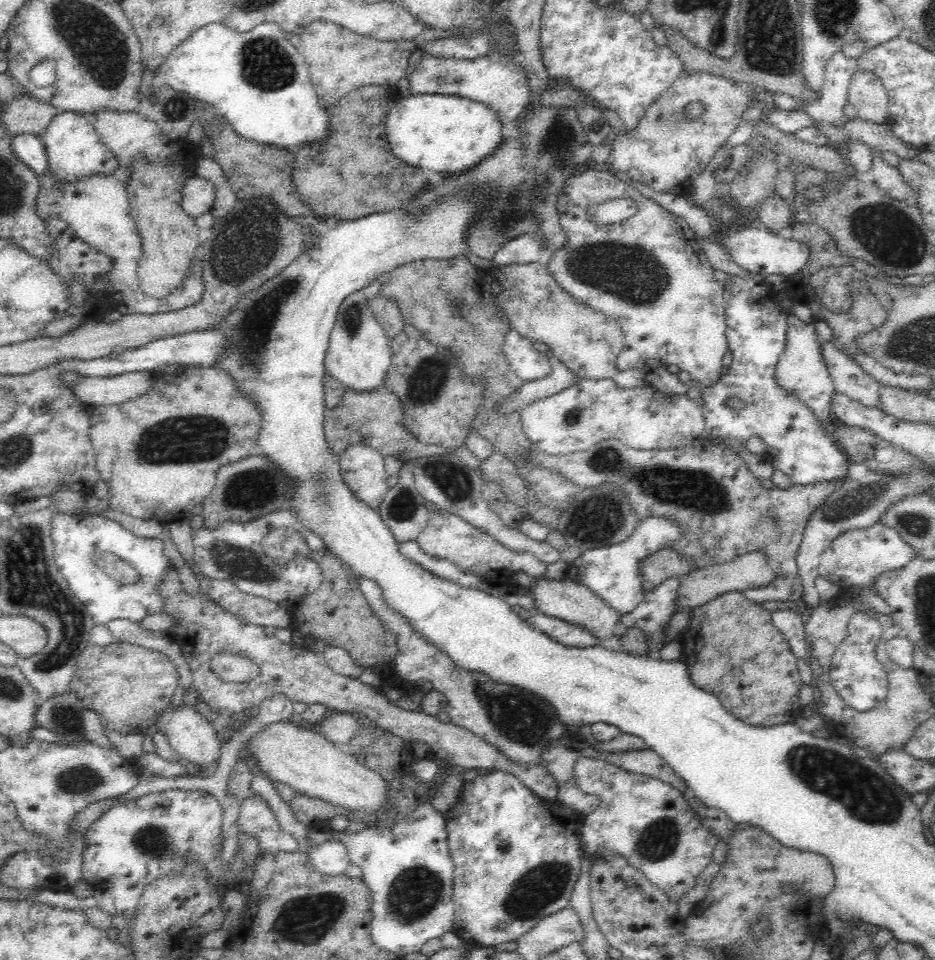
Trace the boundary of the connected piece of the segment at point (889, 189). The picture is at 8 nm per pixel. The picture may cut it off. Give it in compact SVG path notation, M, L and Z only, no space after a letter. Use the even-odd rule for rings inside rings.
M871 148L872 164L870 170L874 173L874 182L892 198L896 198L910 205L916 203L918 195L914 193L912 185L908 184L899 173L899 169L886 163L882 152Z

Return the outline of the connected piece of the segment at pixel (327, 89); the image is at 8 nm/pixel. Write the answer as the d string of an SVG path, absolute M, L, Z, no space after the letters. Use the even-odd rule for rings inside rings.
M324 20L307 25L300 37L300 54L308 64L310 82L323 106L356 92L360 86L395 85L407 74L409 57L418 48L415 42L382 43Z

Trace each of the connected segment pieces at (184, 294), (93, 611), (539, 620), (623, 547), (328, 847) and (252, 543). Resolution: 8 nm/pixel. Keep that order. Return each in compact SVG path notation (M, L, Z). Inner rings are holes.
M48 168L38 175L38 196L36 196L36 215L46 222L50 219L62 219L74 231L76 237L84 243L94 247L96 251L104 253L113 264L108 272L107 282L115 301L116 310L125 314L156 314L172 312L196 304L204 294L202 270L198 257L192 265L189 277L186 277L180 288L163 299L148 297L139 287L137 266L142 256L142 239L137 230L137 224L131 215L129 196L125 182L118 181L111 174L90 174L76 182L57 180Z
M55 512L50 520L58 570L64 575L74 596L84 604L86 611L92 616L94 625L106 625L110 620L116 619L140 622L163 610L165 602L156 586L169 568L169 559L164 555L161 538L140 538L115 520L98 515L68 515ZM100 553L112 553L124 559L139 572L141 579L136 585L120 586L95 564L95 558Z
M534 613L525 621L530 627L542 631L552 640L558 641L558 643L566 645L566 647L586 648L598 643L598 639L592 633L582 629L582 627L570 625L566 621L548 617L541 613Z
M648 517L636 526L633 536L630 536L626 542L584 551L573 565L568 565L562 578L586 585L596 596L606 601L606 604L614 611L620 615L629 614L638 607L638 604L642 603L645 596L645 590L642 588L642 577L636 571L640 560L658 550L671 546L682 536L683 530L674 522L660 517Z
M334 838L315 846L307 854L313 867L324 875L344 875L347 866L351 864L346 845L341 840Z
M280 510L266 514L252 522L224 522L216 530L201 530L194 532L193 560L197 568L206 578L228 580L234 584L236 589L264 598L271 602L285 602L291 611L296 608L304 598L312 596L322 584L323 576L319 562L305 556L294 556L286 563L276 562L270 558L262 549L262 542L266 536L274 530L289 527L298 531L312 551L320 551L325 548L324 540L320 535L314 533L310 527L306 527L298 517L298 510Z

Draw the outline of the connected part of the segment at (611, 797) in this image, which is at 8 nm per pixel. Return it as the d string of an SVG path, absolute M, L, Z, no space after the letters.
M586 756L576 761L574 778L582 793L600 797L600 804L594 812L583 816L580 826L580 844L587 854L611 850L623 856L638 872L674 901L682 898L696 884L698 877L712 862L712 851L716 848L717 840L706 827L702 827L681 791L651 776L632 774L604 759Z

